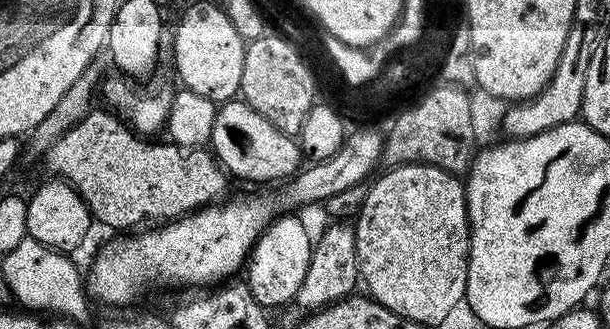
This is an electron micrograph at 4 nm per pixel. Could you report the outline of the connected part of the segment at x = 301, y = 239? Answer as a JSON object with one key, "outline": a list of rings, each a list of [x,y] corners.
{"outline":[[[294,213],[279,215],[251,250],[248,266],[244,271],[244,282],[261,307],[273,309],[289,299],[290,302],[297,300],[300,285],[304,285],[304,277],[310,264],[312,235],[310,239],[309,229],[298,217]]]}

